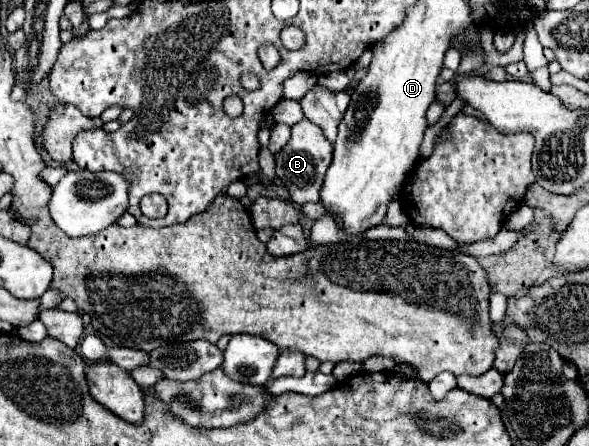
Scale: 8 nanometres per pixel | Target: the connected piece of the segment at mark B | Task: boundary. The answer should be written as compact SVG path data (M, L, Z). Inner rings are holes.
M306 118L291 127L290 142L274 156L276 160L276 176L288 188L294 204L304 206L308 202L320 200L320 188L324 182L324 174L332 162L332 144L324 138L322 130L308 122Z

